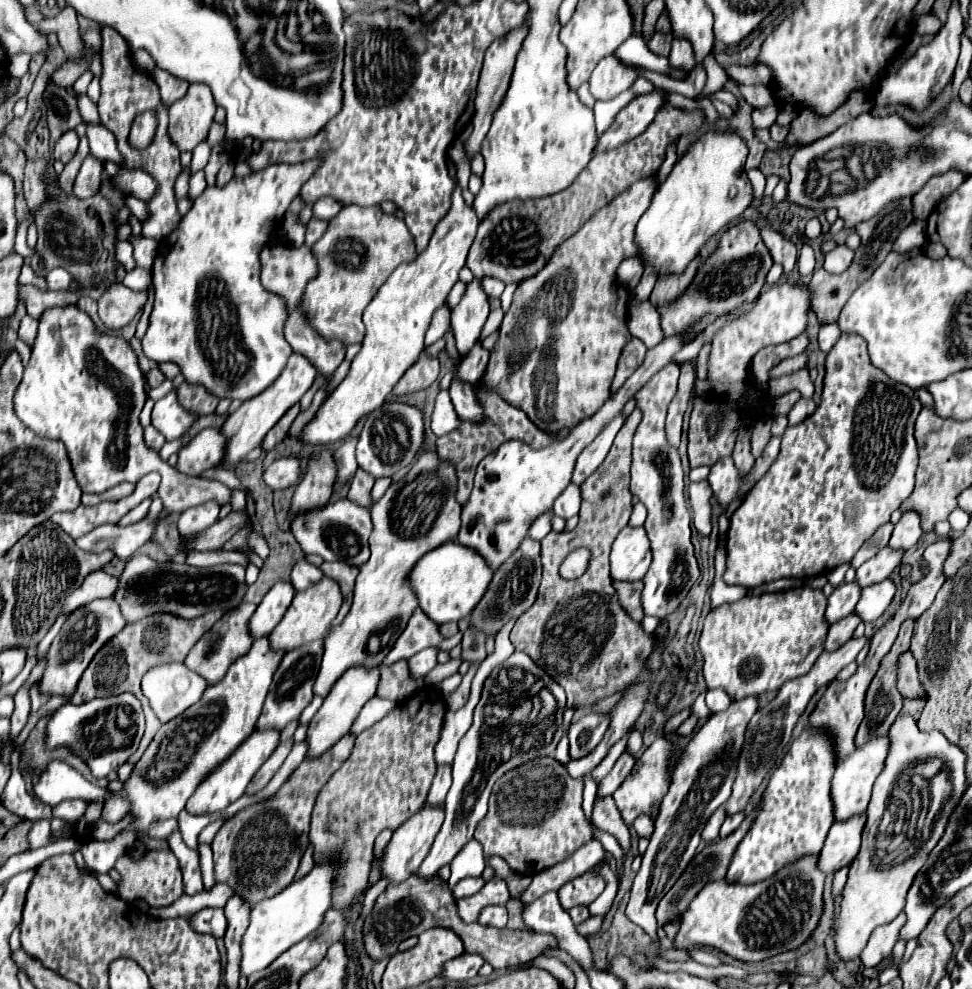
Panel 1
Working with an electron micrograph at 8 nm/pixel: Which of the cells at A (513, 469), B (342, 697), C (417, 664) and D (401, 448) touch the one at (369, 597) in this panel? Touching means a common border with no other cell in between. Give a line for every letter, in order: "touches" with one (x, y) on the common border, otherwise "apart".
A: touches (460, 522)
B: touches (345, 671)
C: apart
D: touches (413, 461)

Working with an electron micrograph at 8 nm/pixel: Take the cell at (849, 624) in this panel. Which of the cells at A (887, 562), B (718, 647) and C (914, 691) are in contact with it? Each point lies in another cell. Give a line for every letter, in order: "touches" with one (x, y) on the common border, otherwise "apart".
A: apart
B: touches (825, 637)
C: apart

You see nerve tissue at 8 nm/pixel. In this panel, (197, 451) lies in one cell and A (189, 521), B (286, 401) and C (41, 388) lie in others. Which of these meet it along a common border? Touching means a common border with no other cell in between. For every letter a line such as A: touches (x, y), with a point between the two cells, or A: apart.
A: apart
B: touches (226, 444)
C: touches (185, 474)

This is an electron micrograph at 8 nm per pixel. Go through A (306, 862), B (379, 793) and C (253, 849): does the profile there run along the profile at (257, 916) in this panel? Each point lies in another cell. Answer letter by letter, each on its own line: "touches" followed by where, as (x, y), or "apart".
A: touches (308, 870)
B: touches (339, 871)
C: touches (274, 894)

